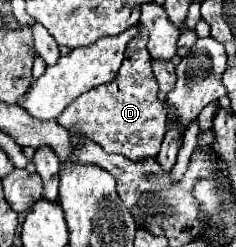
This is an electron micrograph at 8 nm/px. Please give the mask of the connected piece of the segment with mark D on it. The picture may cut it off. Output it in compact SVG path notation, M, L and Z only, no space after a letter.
M141 27L141 33L135 39L131 39L127 45L125 61L117 77L107 85L99 85L87 91L57 117L57 121L65 129L81 131L85 137L99 143L105 153L121 153L135 161L145 157L155 157L159 153L163 135L167 131L165 129L167 113L157 99L159 89L145 43L147 43L147 31L143 31Z

